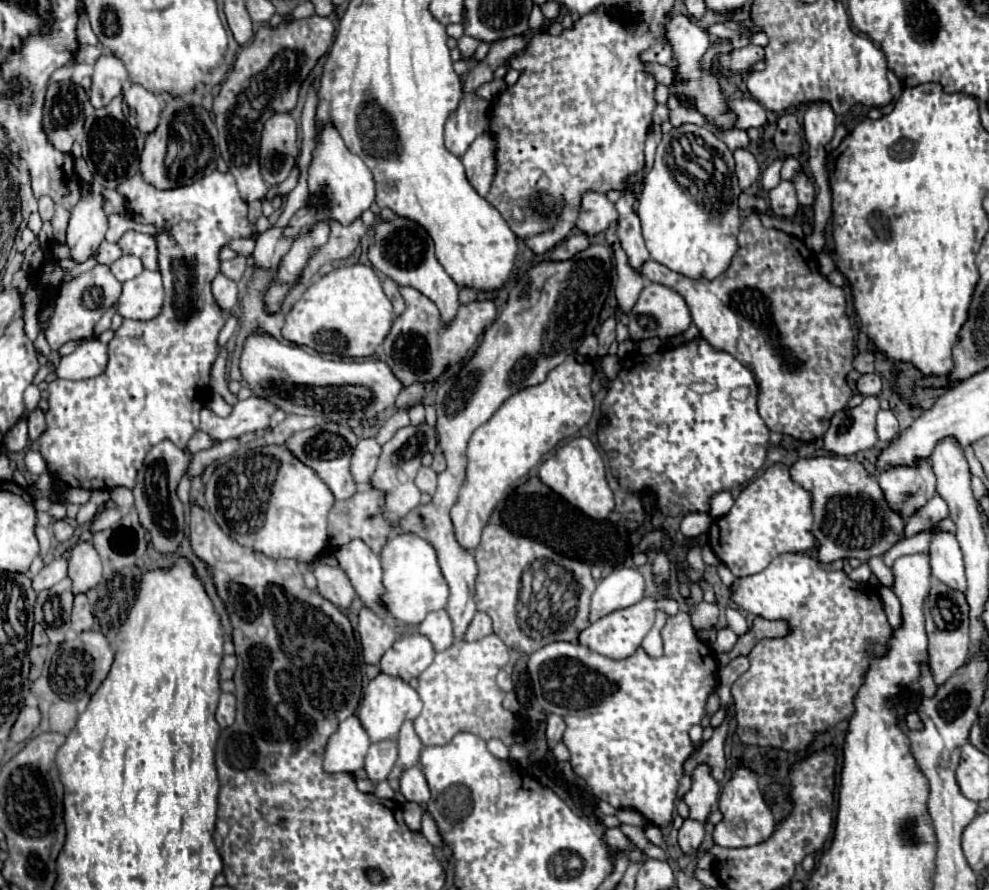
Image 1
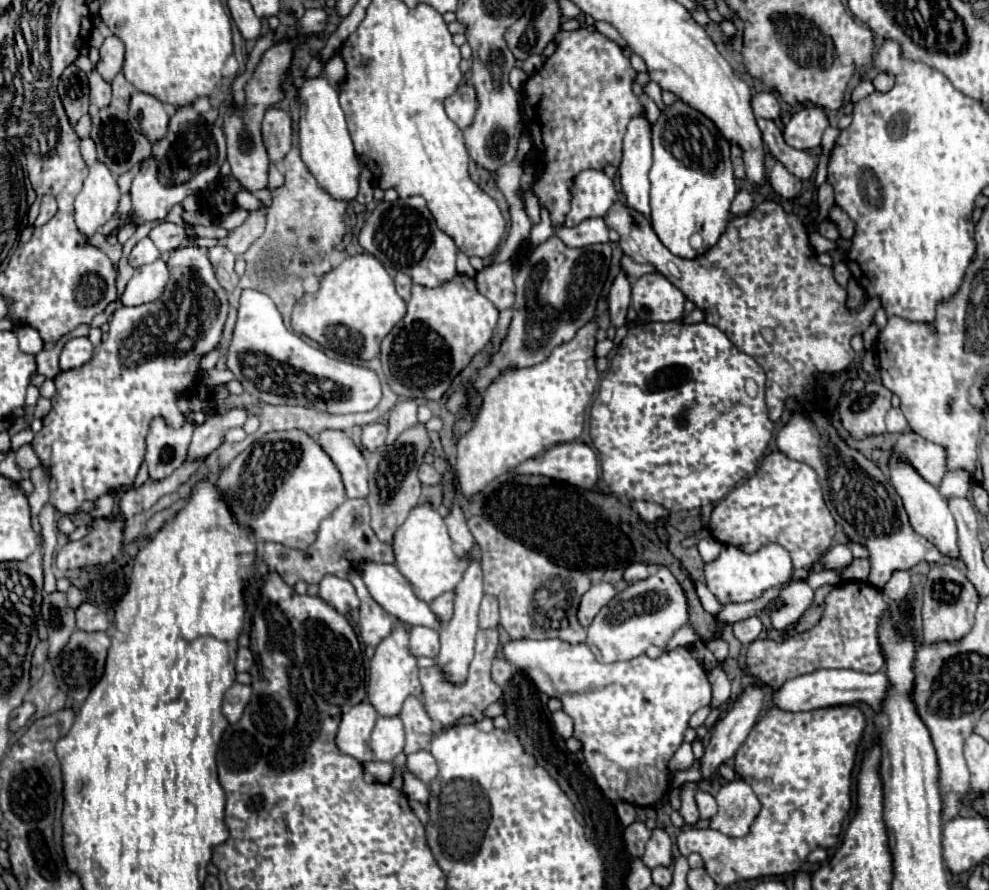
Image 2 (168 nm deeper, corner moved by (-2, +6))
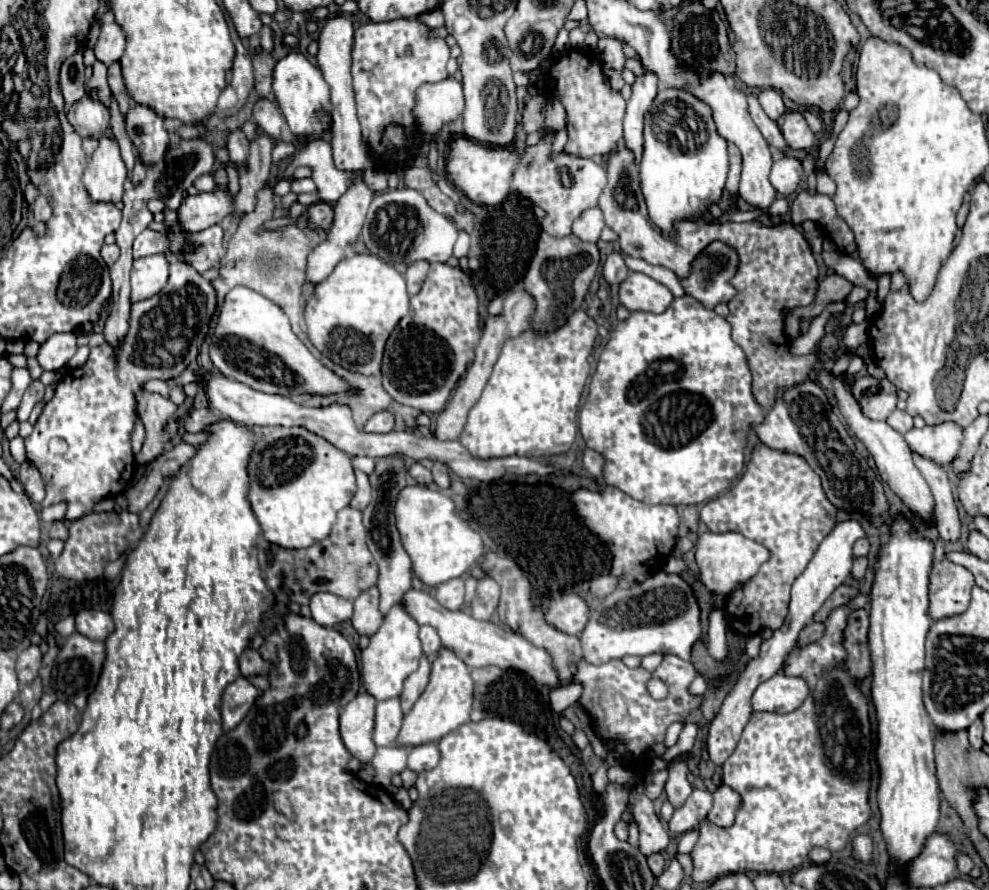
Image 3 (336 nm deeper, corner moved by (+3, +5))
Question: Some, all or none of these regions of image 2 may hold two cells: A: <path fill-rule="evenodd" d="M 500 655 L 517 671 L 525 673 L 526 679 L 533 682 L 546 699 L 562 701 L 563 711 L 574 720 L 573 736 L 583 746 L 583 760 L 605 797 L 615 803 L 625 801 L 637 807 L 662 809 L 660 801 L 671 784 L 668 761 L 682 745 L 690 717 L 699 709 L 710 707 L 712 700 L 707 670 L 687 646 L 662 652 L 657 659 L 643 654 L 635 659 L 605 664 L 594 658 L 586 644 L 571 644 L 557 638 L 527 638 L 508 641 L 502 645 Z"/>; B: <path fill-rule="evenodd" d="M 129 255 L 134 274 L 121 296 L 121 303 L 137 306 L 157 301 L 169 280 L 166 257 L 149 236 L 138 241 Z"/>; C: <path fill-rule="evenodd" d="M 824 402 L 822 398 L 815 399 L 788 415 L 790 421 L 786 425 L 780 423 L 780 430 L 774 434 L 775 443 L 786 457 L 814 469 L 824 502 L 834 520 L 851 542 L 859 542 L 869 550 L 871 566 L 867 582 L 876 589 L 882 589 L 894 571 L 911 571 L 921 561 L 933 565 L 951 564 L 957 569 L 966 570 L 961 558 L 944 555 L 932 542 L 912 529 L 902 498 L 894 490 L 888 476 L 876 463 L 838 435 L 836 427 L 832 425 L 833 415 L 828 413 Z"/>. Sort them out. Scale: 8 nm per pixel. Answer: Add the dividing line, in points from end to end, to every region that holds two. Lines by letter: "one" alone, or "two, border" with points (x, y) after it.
A: one
B: two, border (162, 256), (149, 263), (141, 264), (134, 269)
C: one

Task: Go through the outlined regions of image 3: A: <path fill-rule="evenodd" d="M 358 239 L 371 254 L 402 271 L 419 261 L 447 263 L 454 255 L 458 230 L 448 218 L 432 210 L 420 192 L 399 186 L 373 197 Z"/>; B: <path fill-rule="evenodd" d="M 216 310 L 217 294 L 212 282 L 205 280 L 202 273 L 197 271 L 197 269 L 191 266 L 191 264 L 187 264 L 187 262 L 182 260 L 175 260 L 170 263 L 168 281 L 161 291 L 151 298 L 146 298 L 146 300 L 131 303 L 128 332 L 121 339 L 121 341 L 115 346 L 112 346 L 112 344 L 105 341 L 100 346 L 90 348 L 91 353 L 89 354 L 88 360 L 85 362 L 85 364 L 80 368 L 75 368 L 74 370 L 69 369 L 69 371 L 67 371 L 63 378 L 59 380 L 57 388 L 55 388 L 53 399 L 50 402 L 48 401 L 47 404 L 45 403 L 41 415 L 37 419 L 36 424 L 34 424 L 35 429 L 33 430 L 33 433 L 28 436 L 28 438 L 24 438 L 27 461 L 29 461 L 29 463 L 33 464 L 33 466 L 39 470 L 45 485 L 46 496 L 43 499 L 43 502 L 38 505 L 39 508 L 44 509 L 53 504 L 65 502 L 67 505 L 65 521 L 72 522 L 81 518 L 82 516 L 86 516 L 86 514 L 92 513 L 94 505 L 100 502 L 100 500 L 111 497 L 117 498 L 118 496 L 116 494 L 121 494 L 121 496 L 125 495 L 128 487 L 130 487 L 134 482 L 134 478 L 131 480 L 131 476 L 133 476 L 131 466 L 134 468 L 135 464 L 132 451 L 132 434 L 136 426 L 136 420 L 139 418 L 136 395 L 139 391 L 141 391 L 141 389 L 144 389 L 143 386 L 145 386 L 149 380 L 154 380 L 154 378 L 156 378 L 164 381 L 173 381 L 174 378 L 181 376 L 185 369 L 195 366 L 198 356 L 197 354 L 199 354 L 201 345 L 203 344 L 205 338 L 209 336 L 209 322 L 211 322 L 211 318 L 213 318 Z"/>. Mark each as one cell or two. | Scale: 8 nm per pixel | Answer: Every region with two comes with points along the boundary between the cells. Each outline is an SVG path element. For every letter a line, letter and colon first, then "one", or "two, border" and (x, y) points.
A: one
B: one

